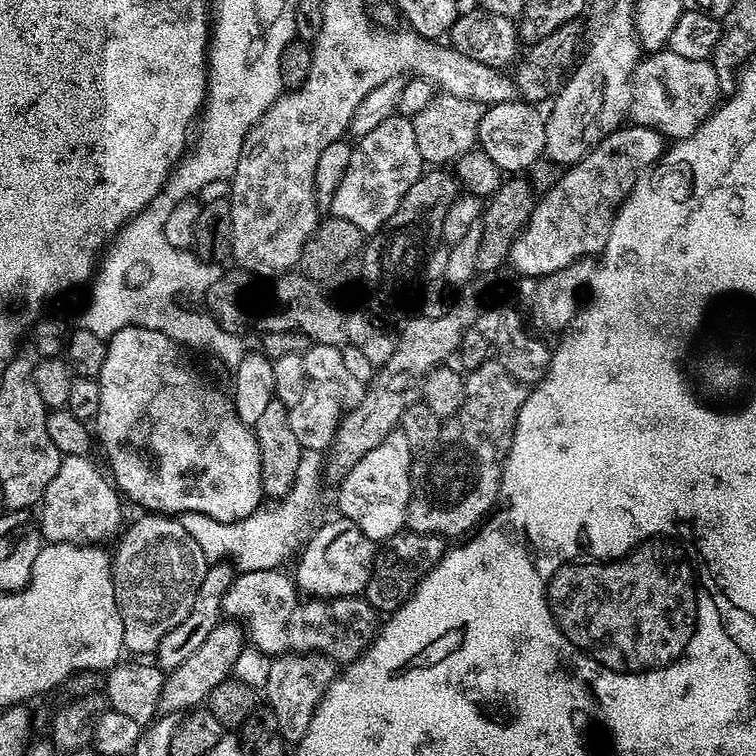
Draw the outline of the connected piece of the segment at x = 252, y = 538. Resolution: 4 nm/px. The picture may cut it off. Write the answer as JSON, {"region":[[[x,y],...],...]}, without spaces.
{"region":[[[303,449],[292,489],[279,502],[269,503],[267,505],[269,508],[261,506],[246,518],[234,522],[222,522],[206,514],[185,512],[179,517],[179,522],[186,530],[186,534],[190,534],[194,542],[198,542],[202,554],[210,562],[230,562],[237,573],[280,568],[284,564],[280,556],[288,560],[284,555],[284,548],[294,548],[297,543],[296,531],[299,530],[308,507],[317,499],[317,495],[312,493],[312,476],[317,476],[316,468],[323,472],[325,459],[324,452]]]}

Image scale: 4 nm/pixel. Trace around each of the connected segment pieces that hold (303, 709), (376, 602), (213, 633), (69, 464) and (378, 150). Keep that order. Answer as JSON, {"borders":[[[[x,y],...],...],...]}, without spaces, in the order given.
{"borders":[[[[294,652],[275,657],[271,663],[269,678],[262,687],[262,692],[263,695],[268,695],[267,707],[272,708],[278,718],[276,730],[280,739],[295,746],[306,734],[310,718],[324,692],[332,684],[338,668],[329,657],[318,652]]],[[[395,532],[389,540],[379,545],[376,560],[372,564],[372,573],[362,593],[368,605],[380,614],[391,614],[404,605],[416,591],[417,584],[424,576],[434,570],[446,551],[446,540],[443,536],[431,536],[429,532]]],[[[221,622],[210,630],[210,635],[182,666],[171,669],[165,675],[164,689],[160,695],[160,712],[164,714],[183,714],[197,706],[203,705],[208,695],[222,681],[233,675],[235,662],[246,647],[246,633],[239,623]]],[[[84,454],[65,455],[63,459],[61,459],[60,465],[58,466],[58,474],[54,474],[54,478],[50,482],[50,486],[46,486],[44,498],[38,505],[38,511],[40,511],[40,521],[38,521],[38,527],[45,541],[53,544],[96,546],[101,542],[104,542],[100,540],[110,539],[109,541],[111,541],[113,537],[121,531],[121,493],[114,487],[113,481],[109,479],[103,471],[100,473],[99,470],[87,460],[86,457],[87,455]]],[[[394,114],[381,122],[370,134],[355,141],[350,154],[350,166],[342,174],[342,186],[332,199],[331,215],[354,222],[354,226],[364,224],[365,234],[376,234],[391,221],[388,212],[395,214],[403,195],[416,179],[426,171],[422,154],[418,154],[418,141],[414,139],[414,126],[406,116]]]]}

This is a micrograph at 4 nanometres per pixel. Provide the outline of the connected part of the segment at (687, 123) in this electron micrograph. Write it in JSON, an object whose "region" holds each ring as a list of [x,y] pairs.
{"region":[[[670,51],[654,52],[645,55],[640,63],[636,65],[635,70],[632,72],[632,101],[630,102],[630,110],[628,111],[632,124],[640,124],[643,128],[652,128],[655,132],[660,133],[661,136],[667,138],[669,141],[675,142],[686,138],[690,134],[694,134],[694,130],[698,130],[698,126],[705,120],[705,118],[714,111],[717,107],[718,99],[721,95],[720,87],[718,86],[718,78],[716,77],[716,69],[712,67],[711,63],[707,60],[695,60],[694,58],[681,58],[680,55],[674,54]]]}

